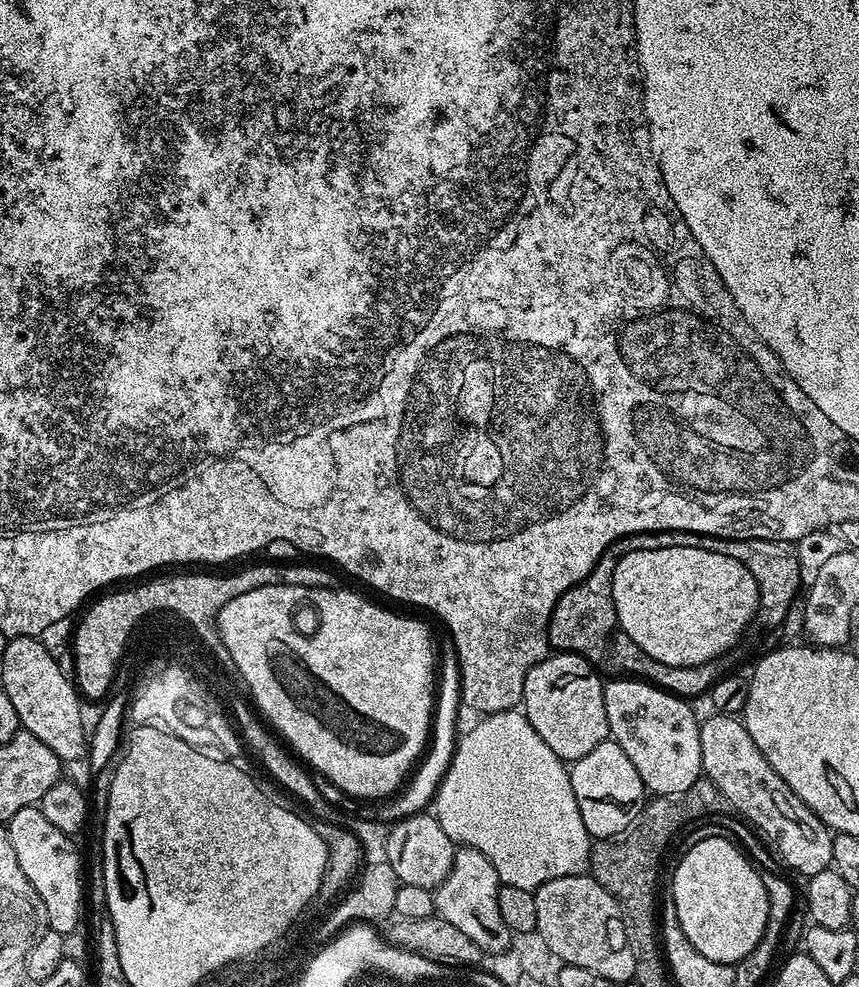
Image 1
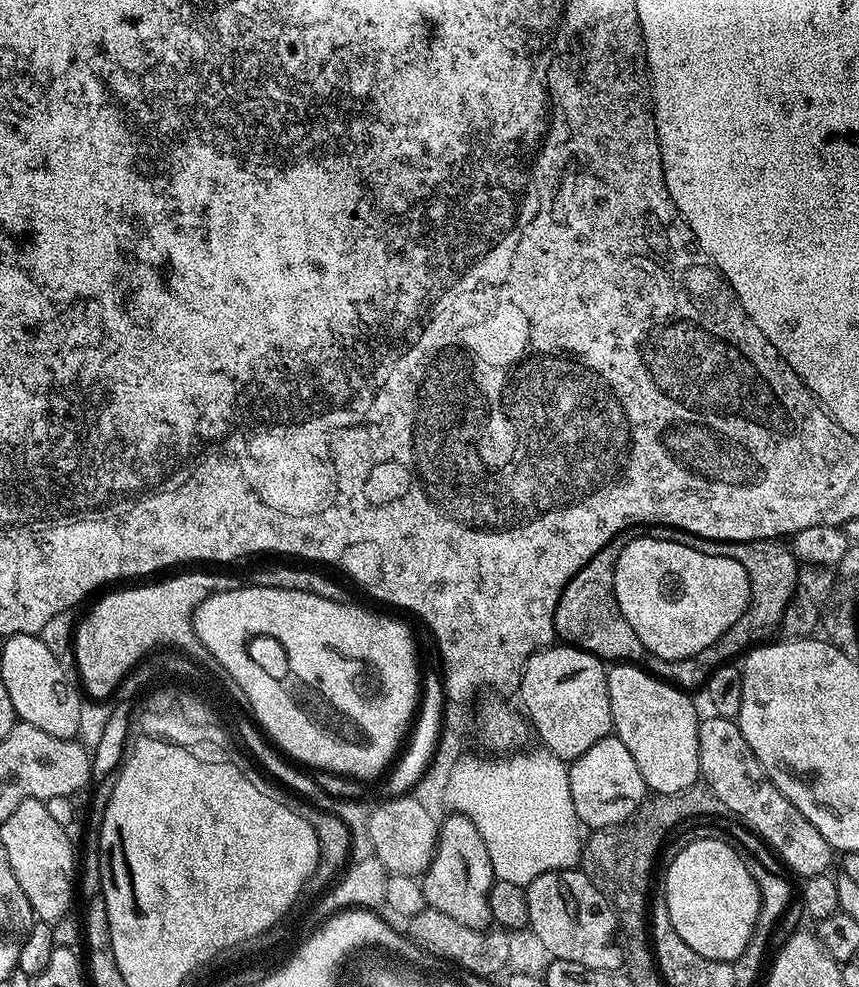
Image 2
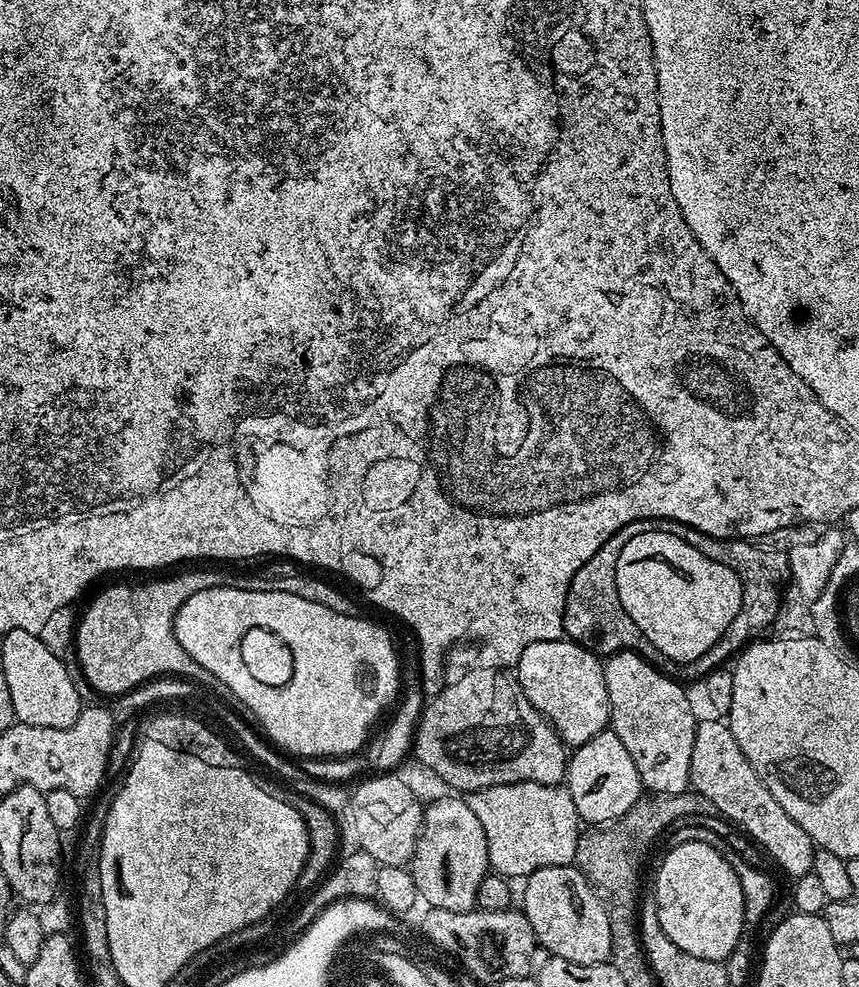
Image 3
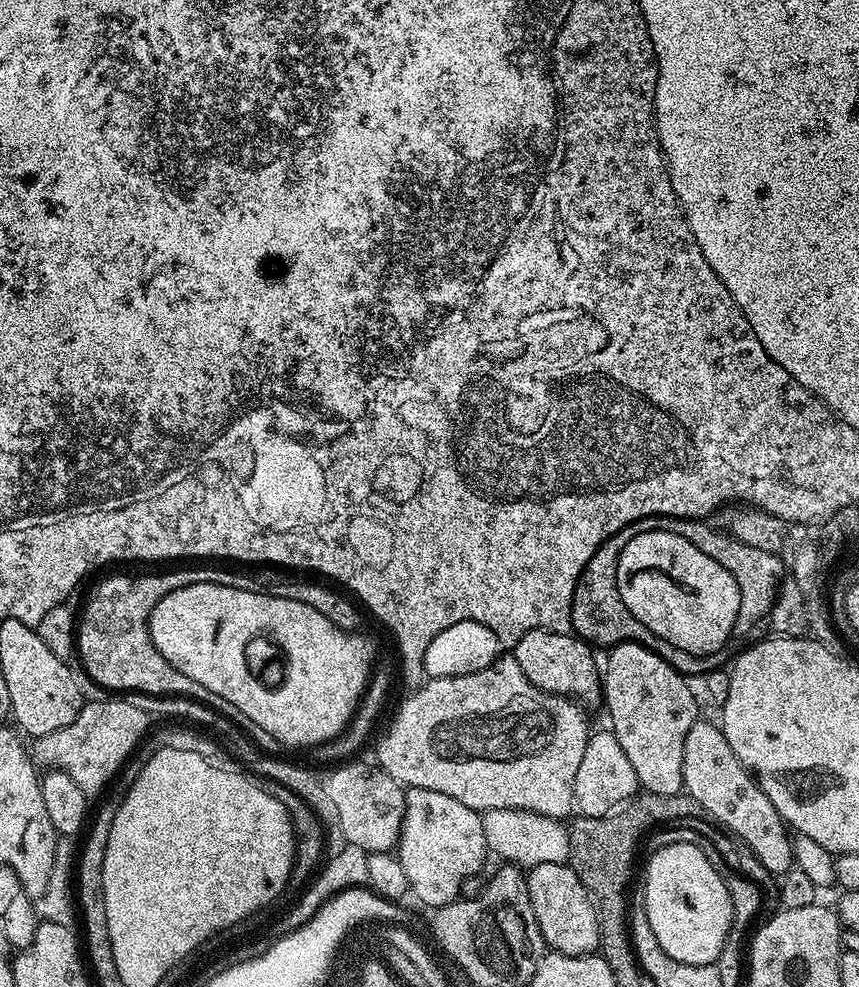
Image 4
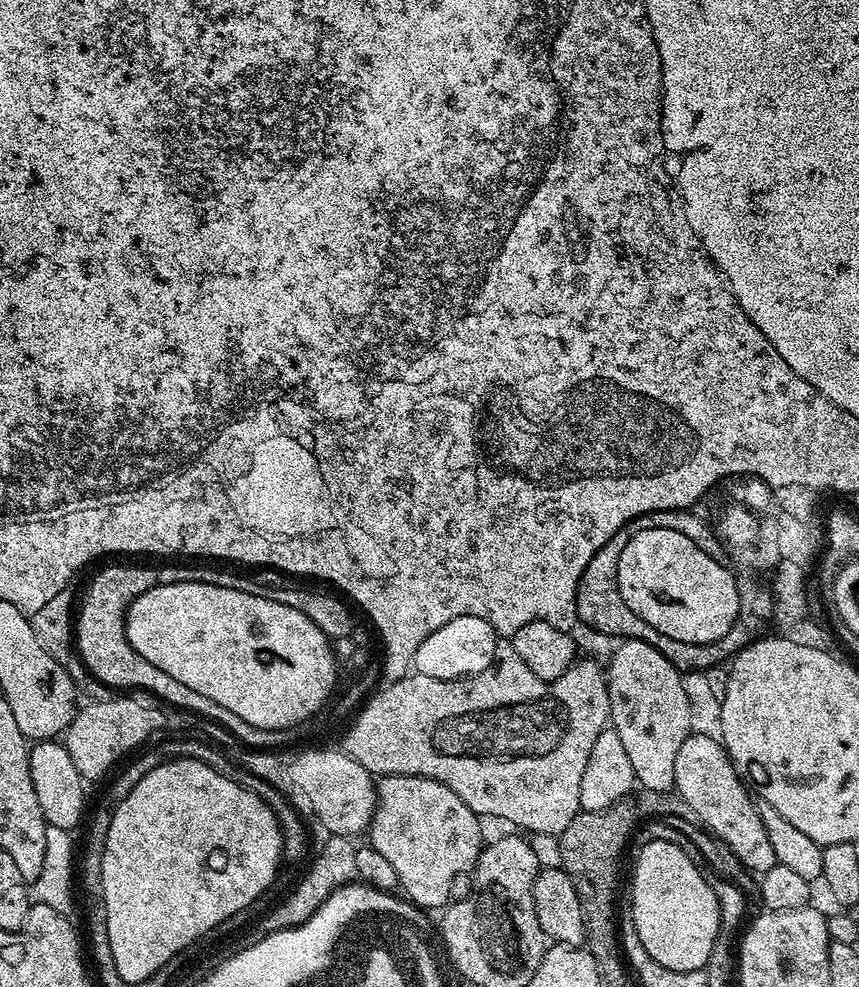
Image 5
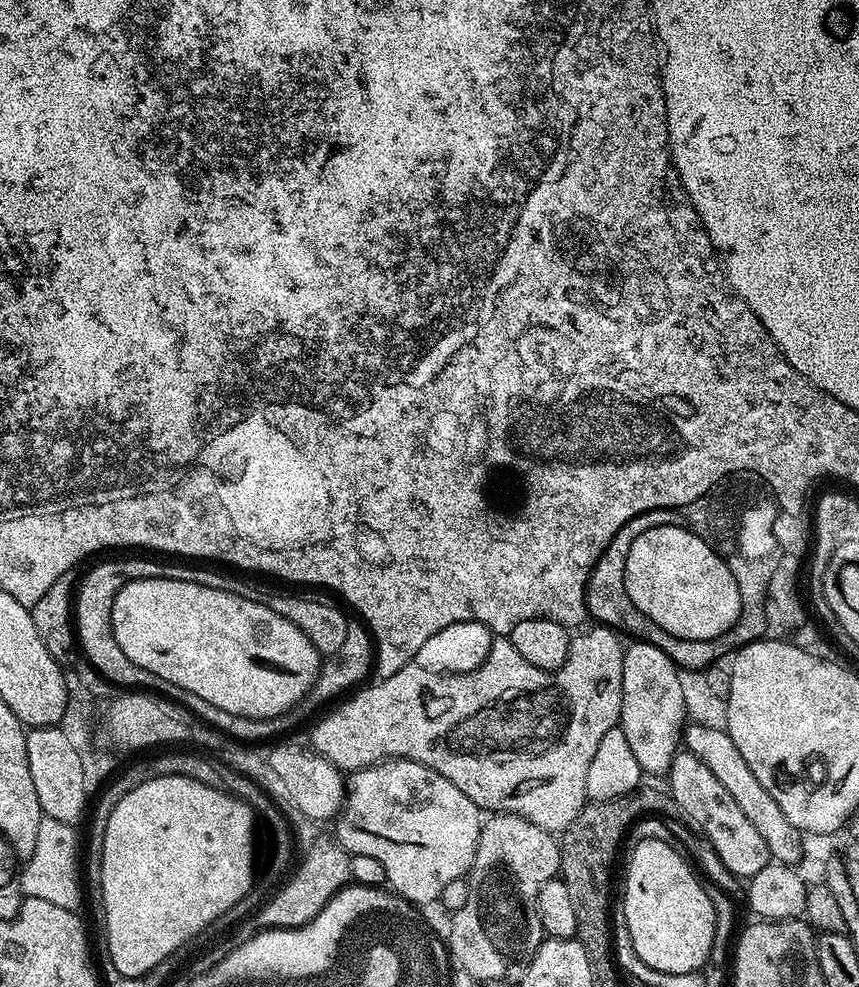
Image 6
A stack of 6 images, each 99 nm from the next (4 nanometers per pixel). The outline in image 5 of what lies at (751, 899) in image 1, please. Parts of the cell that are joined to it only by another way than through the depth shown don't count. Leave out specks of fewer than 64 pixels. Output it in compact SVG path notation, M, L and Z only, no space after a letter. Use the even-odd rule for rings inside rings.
M654 841L649 845L641 847L636 853L636 869L632 872L632 905L630 911L634 918L634 930L638 930L638 939L642 941L642 946L646 946L646 954L654 958L654 962L659 962L666 970L701 970L708 964L711 958L711 951L714 950L715 938L719 933L720 914L718 898L714 896L714 891L707 884L707 878L703 871L699 872L698 864L692 861L683 851L672 842Z

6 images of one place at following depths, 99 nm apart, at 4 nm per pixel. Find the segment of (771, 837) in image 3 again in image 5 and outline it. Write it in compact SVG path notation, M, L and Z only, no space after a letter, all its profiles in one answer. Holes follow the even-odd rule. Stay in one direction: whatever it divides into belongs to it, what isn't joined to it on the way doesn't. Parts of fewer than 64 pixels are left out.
M697 732L688 735L686 742L682 742L682 746L678 749L678 759L674 762L674 782L676 795L684 799L690 810L694 810L696 820L704 823L736 855L736 860L742 867L749 868L750 871L756 872L755 874L763 874L777 864L774 849L770 846L770 838L766 838L766 826L762 826L762 818L756 809L757 801L717 737Z

